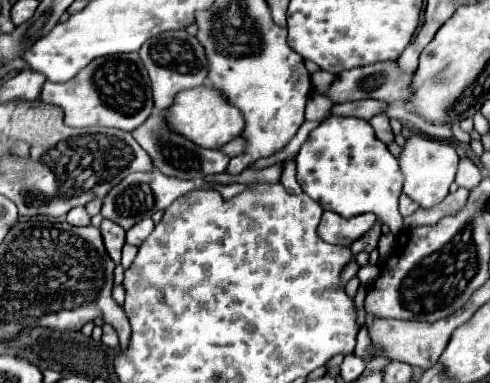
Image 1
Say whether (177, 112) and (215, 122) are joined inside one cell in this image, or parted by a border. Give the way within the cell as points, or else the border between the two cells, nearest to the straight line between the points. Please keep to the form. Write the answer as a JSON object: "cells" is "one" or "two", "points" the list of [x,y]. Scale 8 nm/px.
{"cells":"one","points":[[196,120]]}

